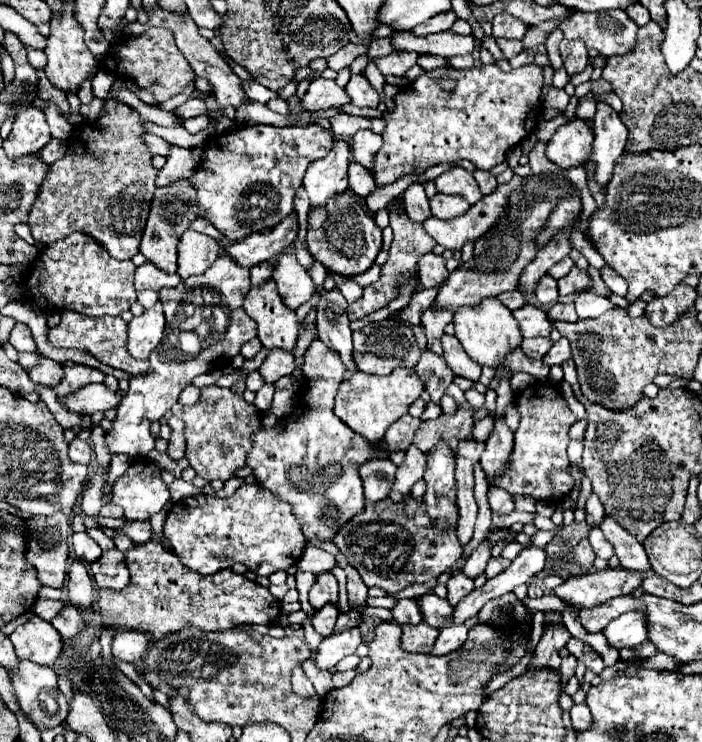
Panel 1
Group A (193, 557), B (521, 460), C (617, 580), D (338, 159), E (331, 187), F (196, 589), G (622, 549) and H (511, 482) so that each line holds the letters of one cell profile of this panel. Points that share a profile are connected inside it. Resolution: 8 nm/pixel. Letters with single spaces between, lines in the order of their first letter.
A
B H
C
D E
F
G

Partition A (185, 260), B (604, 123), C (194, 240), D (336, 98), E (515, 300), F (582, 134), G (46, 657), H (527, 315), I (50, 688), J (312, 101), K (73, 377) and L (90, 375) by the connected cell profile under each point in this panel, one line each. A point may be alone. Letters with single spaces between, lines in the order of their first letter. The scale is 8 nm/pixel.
A C
B
D J
E
F
G
H
I
K L

